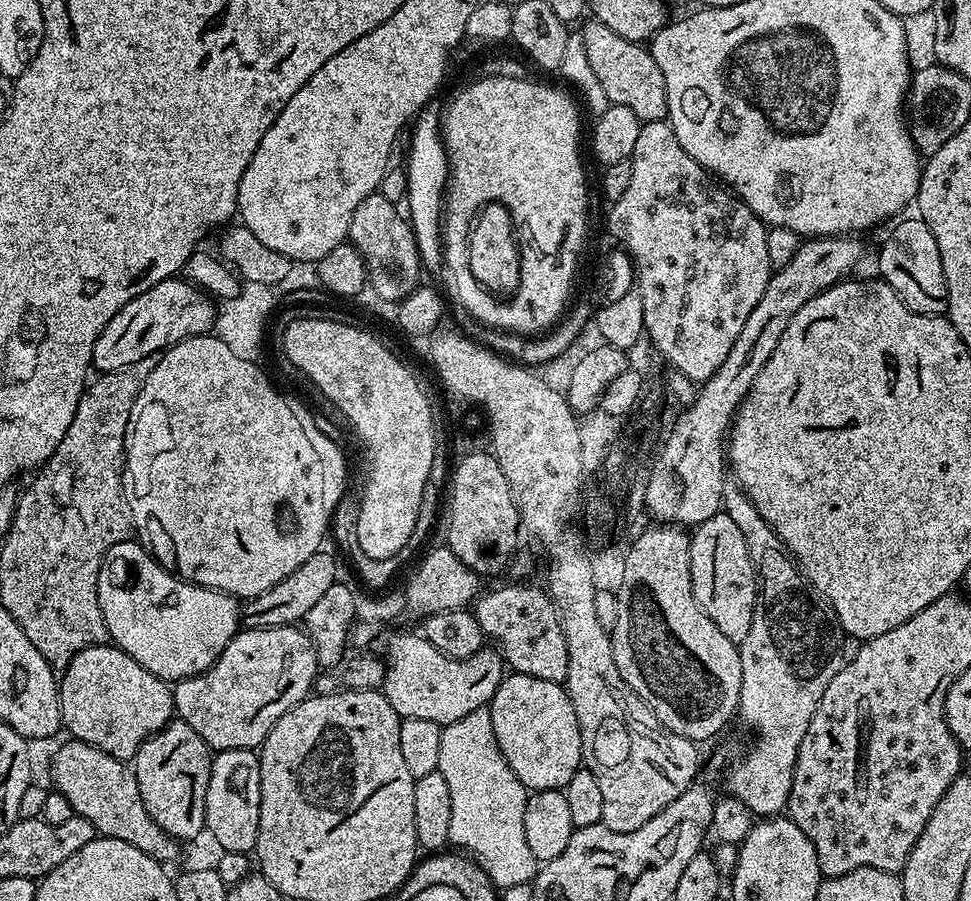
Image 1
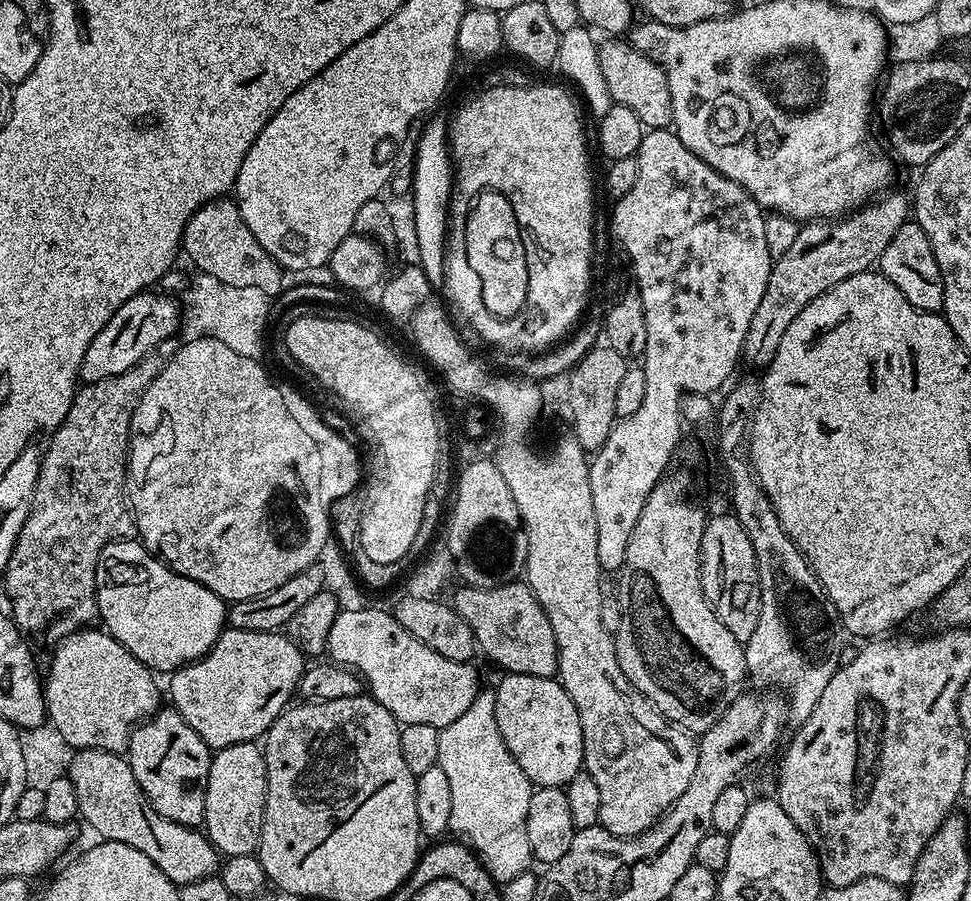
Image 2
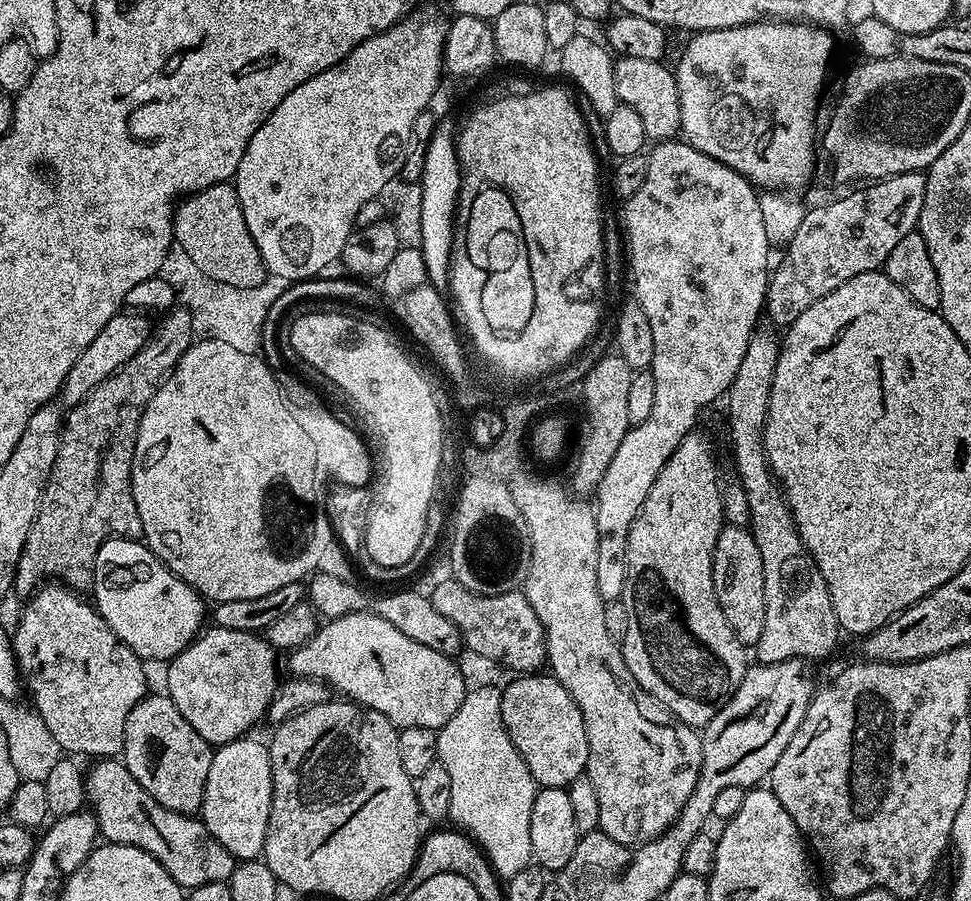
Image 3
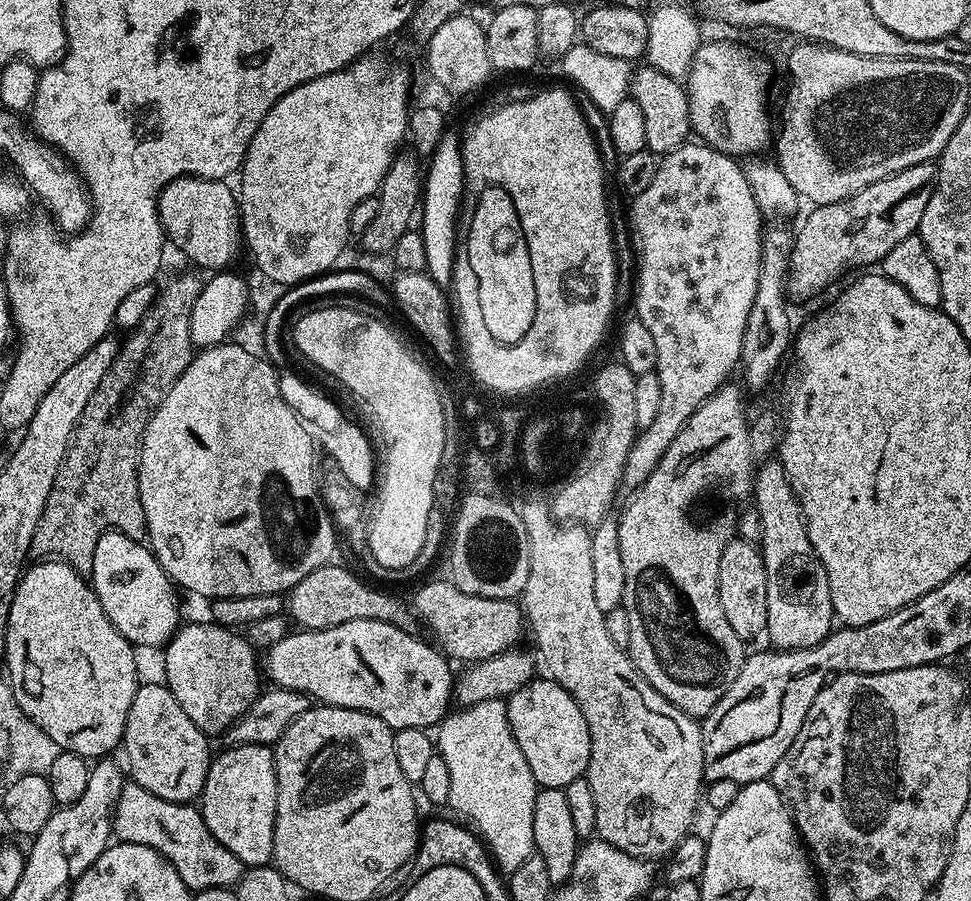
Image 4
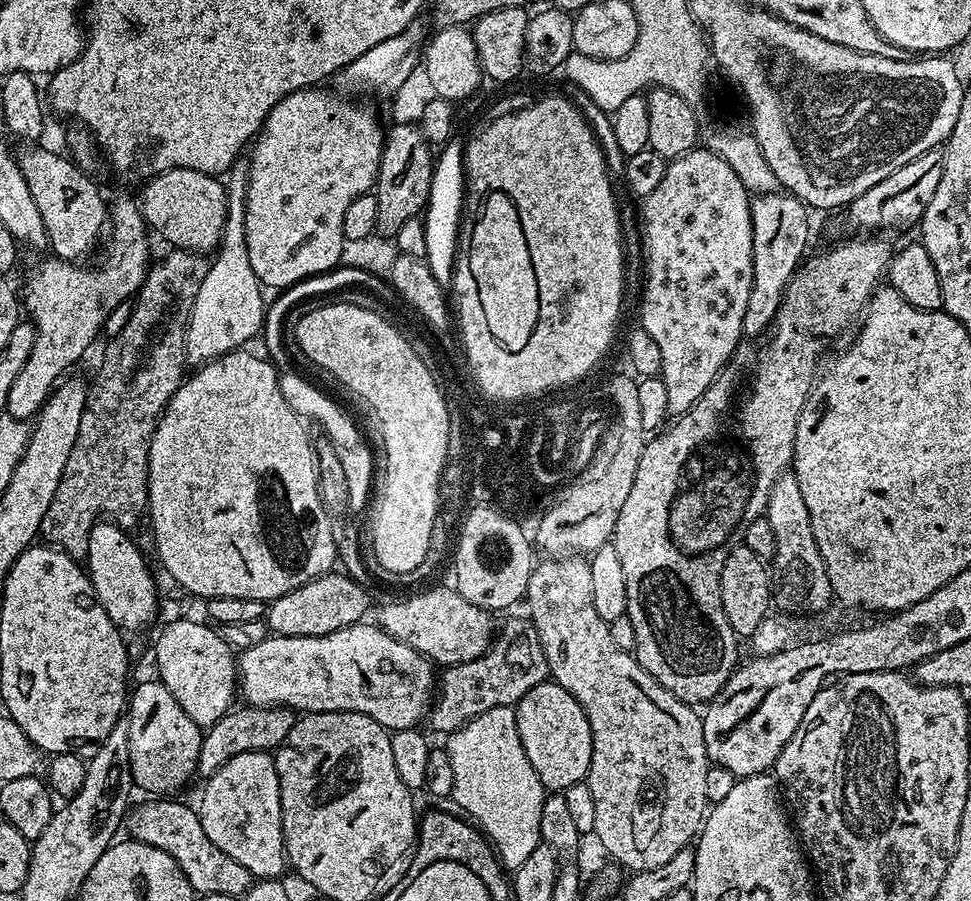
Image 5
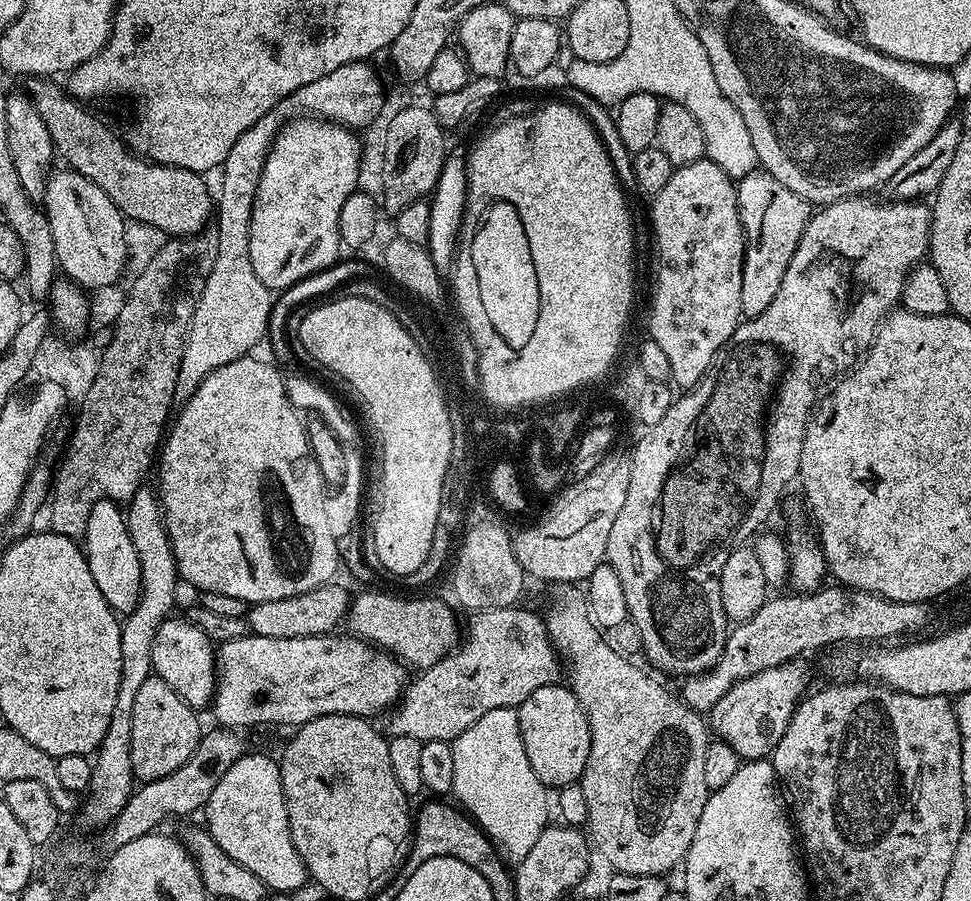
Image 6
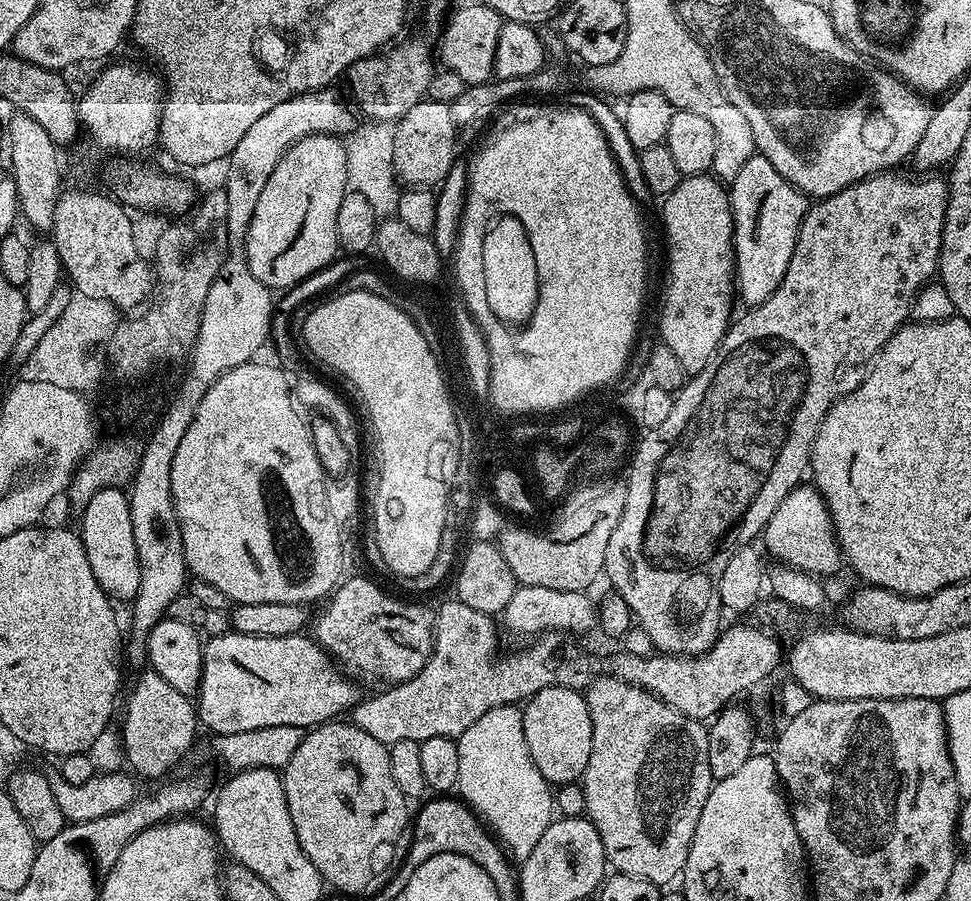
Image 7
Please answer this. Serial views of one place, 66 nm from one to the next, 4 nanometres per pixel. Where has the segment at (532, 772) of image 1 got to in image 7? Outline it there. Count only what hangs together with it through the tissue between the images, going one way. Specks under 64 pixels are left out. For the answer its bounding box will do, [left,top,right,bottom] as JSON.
[522,688,592,786]

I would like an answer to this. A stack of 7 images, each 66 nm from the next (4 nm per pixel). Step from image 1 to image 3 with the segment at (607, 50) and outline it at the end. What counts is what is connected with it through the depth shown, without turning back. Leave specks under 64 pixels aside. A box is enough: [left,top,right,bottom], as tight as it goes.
[613,57,681,142]

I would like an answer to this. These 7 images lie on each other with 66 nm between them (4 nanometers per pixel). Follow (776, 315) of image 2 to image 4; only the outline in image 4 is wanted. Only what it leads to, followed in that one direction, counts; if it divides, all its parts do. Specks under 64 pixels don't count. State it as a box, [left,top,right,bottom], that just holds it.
[786,162,937,302]

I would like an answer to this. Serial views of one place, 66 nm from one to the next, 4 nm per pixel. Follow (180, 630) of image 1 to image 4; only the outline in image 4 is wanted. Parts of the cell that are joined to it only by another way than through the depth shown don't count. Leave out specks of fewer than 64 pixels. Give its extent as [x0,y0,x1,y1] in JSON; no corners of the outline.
[90,531,182,649]

